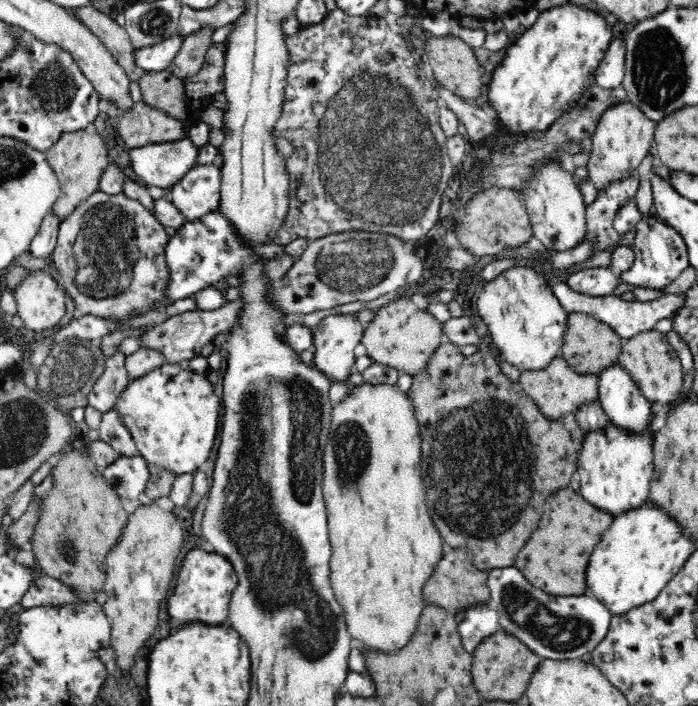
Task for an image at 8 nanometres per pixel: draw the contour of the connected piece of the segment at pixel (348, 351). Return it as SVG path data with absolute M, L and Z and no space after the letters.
M354 312L324 316L313 332L316 369L334 381L346 378L350 366L354 366L354 346L359 343L364 329Z

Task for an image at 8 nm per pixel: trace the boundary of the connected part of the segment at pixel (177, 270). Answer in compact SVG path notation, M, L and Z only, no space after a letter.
M217 210L200 218L187 221L173 236L165 242L164 260L167 268L167 283L163 290L163 302L172 304L177 300L188 298L191 294L206 287L212 287L214 282L222 280L229 274L234 275L251 258L273 259L278 256L300 257L309 242L303 238L294 240L288 247L278 247L277 244L264 244L264 247L244 247L243 242L235 236L228 221Z

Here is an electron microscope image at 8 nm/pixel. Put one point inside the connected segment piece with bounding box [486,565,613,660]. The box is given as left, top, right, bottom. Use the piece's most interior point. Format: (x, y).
(554, 627)

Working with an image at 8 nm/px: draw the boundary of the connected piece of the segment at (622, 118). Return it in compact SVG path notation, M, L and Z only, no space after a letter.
M628 99L607 108L591 134L593 148L586 165L588 176L596 188L602 188L613 180L624 179L638 168L644 156L652 151L656 123Z

